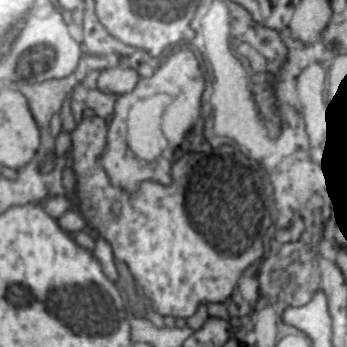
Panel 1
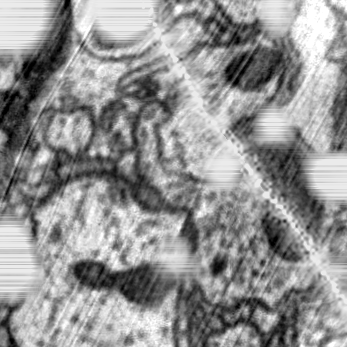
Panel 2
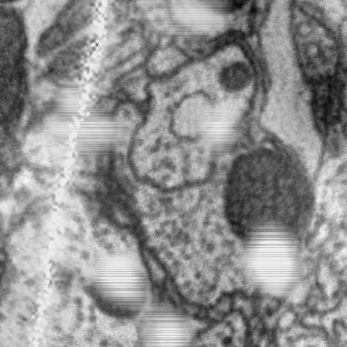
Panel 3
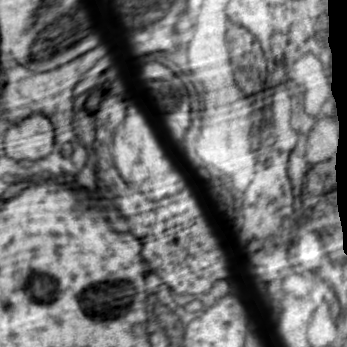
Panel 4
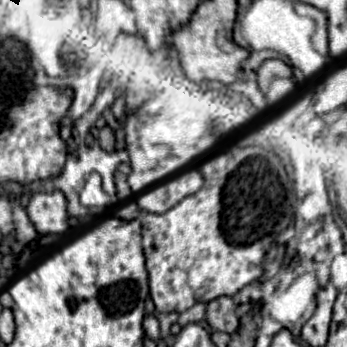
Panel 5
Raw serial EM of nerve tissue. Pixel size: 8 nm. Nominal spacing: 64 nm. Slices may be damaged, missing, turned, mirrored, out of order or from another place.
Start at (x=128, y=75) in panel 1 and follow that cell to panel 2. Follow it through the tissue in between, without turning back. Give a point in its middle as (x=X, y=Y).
(x=187, y=35)

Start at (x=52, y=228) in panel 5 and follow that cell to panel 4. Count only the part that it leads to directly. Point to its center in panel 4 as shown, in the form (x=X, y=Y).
(x=31, y=141)

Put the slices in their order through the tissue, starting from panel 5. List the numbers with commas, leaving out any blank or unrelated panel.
5, 2, 4, 3, 1

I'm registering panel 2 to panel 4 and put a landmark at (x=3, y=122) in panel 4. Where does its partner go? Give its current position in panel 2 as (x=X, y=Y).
(x=52, y=100)

